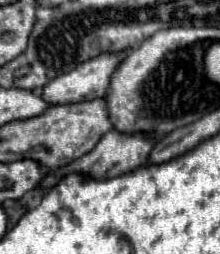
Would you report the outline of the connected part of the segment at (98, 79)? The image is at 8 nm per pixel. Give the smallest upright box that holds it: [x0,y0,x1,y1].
[43,53,123,105]

